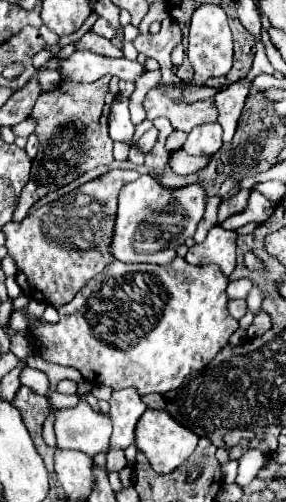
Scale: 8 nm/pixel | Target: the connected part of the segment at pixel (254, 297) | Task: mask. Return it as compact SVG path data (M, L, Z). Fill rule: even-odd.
M254 286L246 298L247 306L253 314L261 307L263 299L262 291Z

